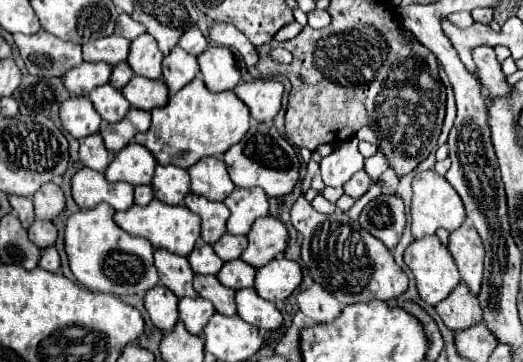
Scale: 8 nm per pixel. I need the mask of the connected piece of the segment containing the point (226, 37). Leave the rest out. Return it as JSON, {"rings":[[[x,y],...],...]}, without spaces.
{"rings":[[[211,24],[209,26],[209,38],[213,42],[217,42],[219,46],[235,48],[247,66],[255,64],[255,60],[257,60],[255,46],[233,24]]]}

